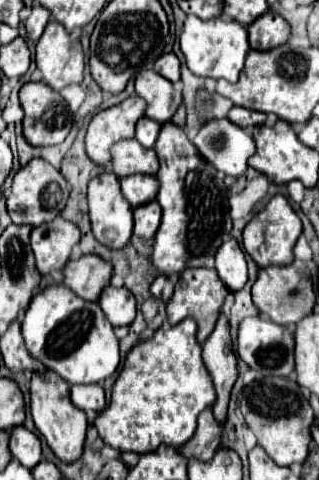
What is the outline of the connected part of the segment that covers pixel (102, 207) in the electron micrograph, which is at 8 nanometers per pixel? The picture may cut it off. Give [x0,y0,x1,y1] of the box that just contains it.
[88,172,132,250]

